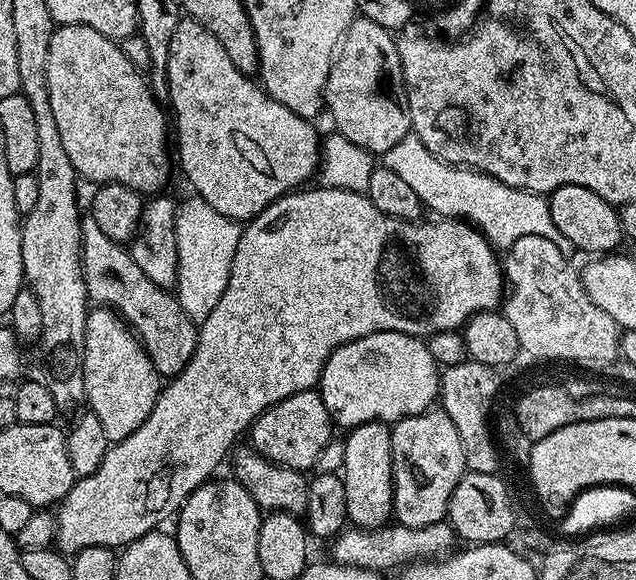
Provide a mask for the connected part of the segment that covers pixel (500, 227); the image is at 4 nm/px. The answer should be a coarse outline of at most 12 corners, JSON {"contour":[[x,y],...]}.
{"contour":[[412,133],[391,169],[434,216],[460,219],[497,249],[519,237],[575,248],[549,200],[445,163]]}

